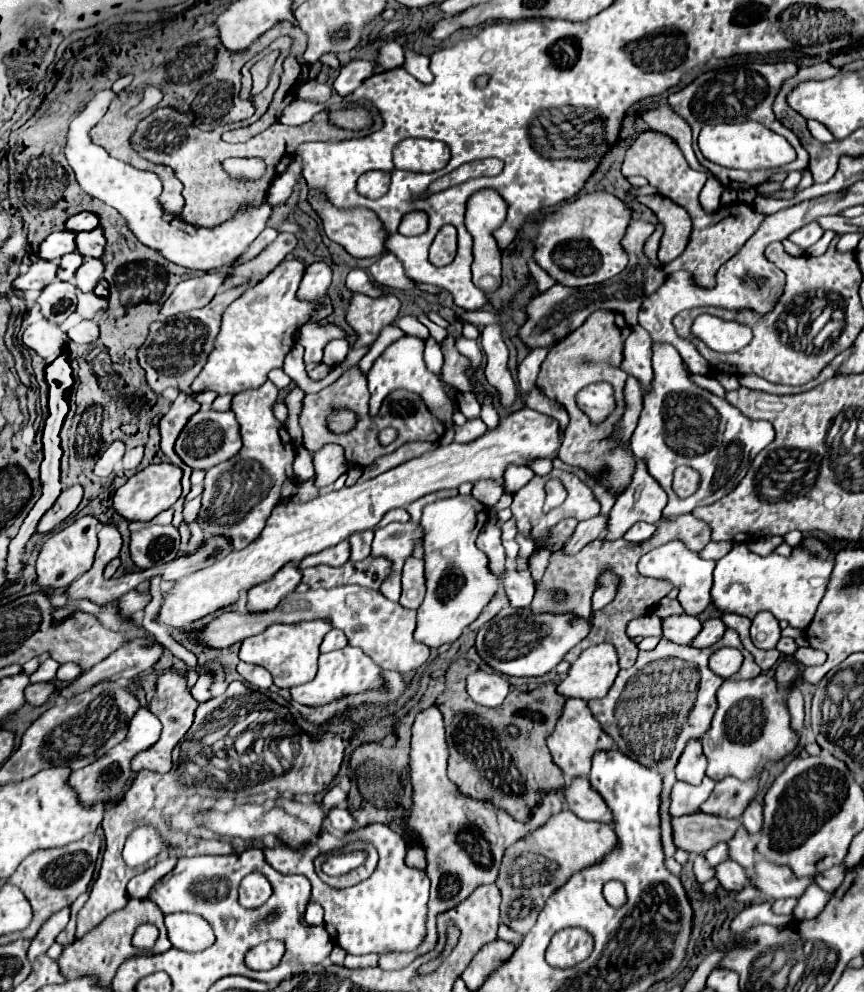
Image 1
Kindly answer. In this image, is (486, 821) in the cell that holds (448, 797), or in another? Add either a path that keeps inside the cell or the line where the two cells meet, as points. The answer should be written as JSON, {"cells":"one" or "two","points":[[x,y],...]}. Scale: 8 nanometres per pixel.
{"cells":"one","points":[[468,801]]}

